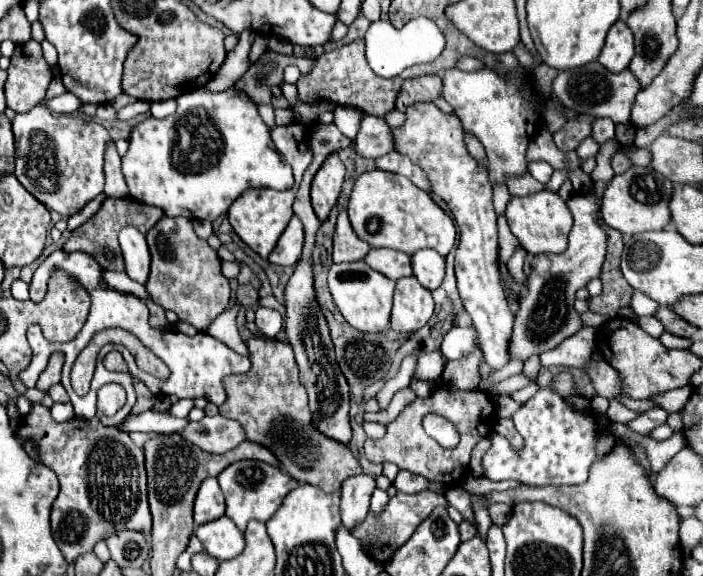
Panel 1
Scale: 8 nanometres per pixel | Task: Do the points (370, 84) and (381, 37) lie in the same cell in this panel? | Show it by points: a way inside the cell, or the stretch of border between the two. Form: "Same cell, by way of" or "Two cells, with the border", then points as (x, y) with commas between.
Two cells, with the border (363, 40), (367, 62), (371, 70), (381, 78), (397, 77), (407, 68), (419, 65), (420, 63), (426, 63)

